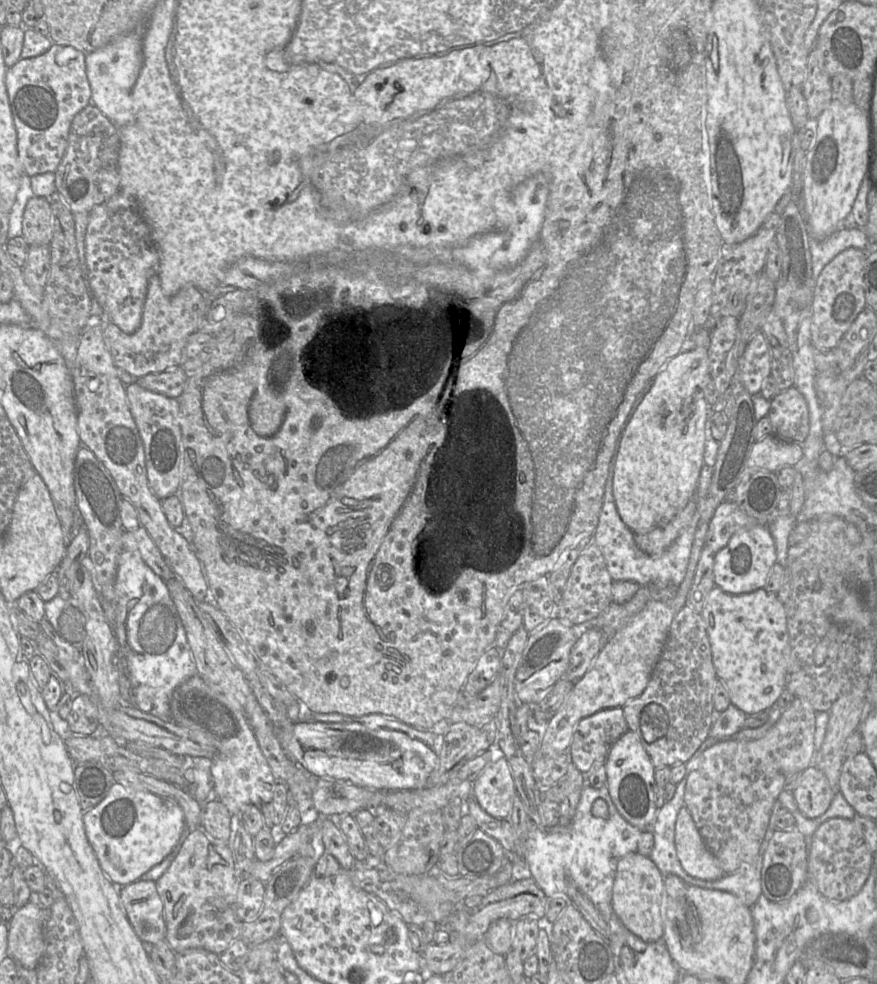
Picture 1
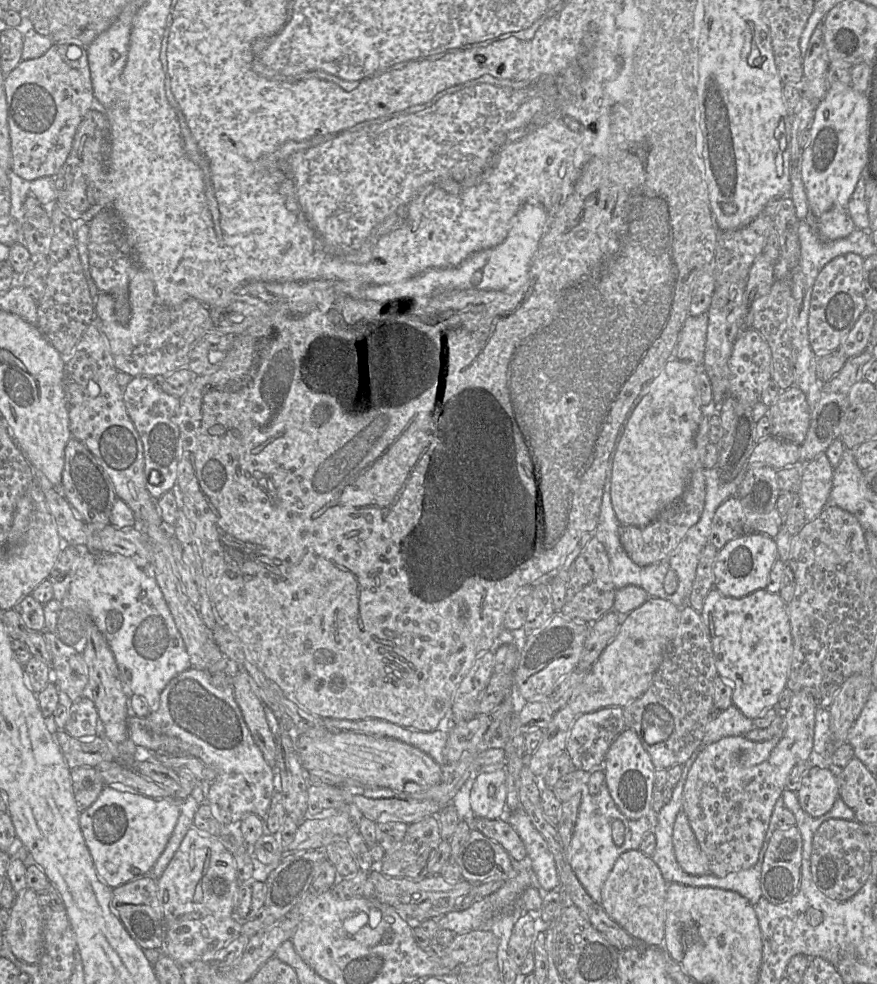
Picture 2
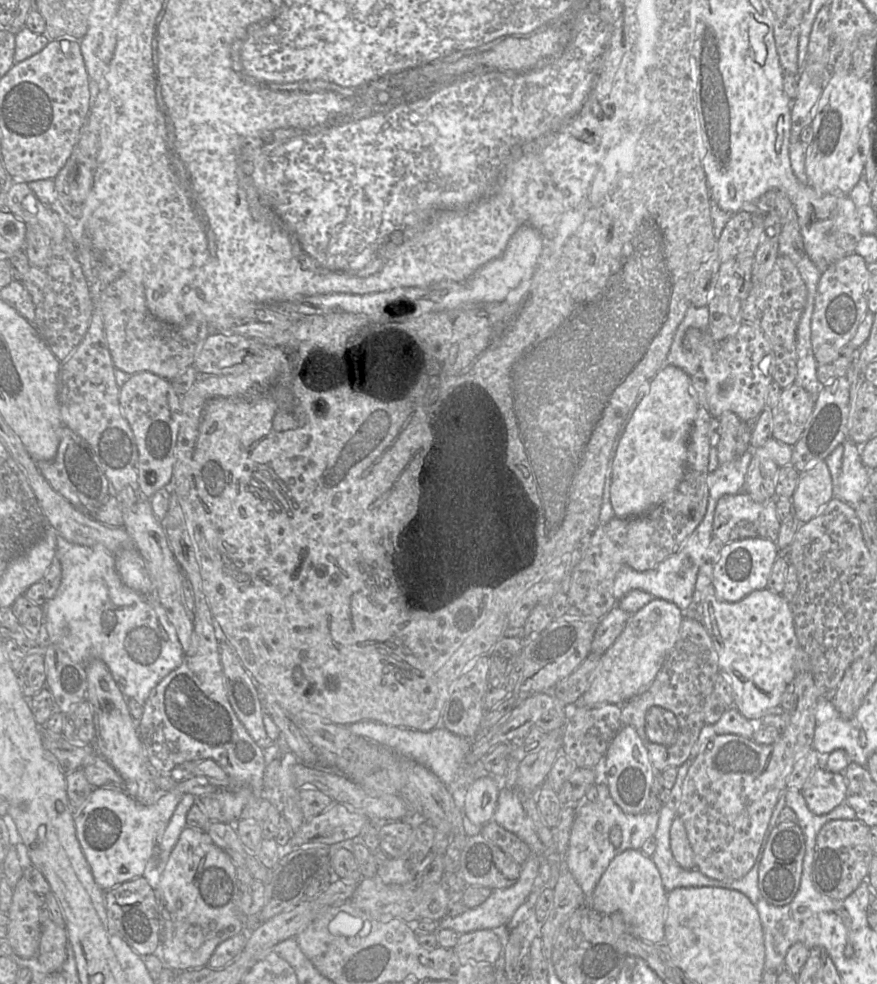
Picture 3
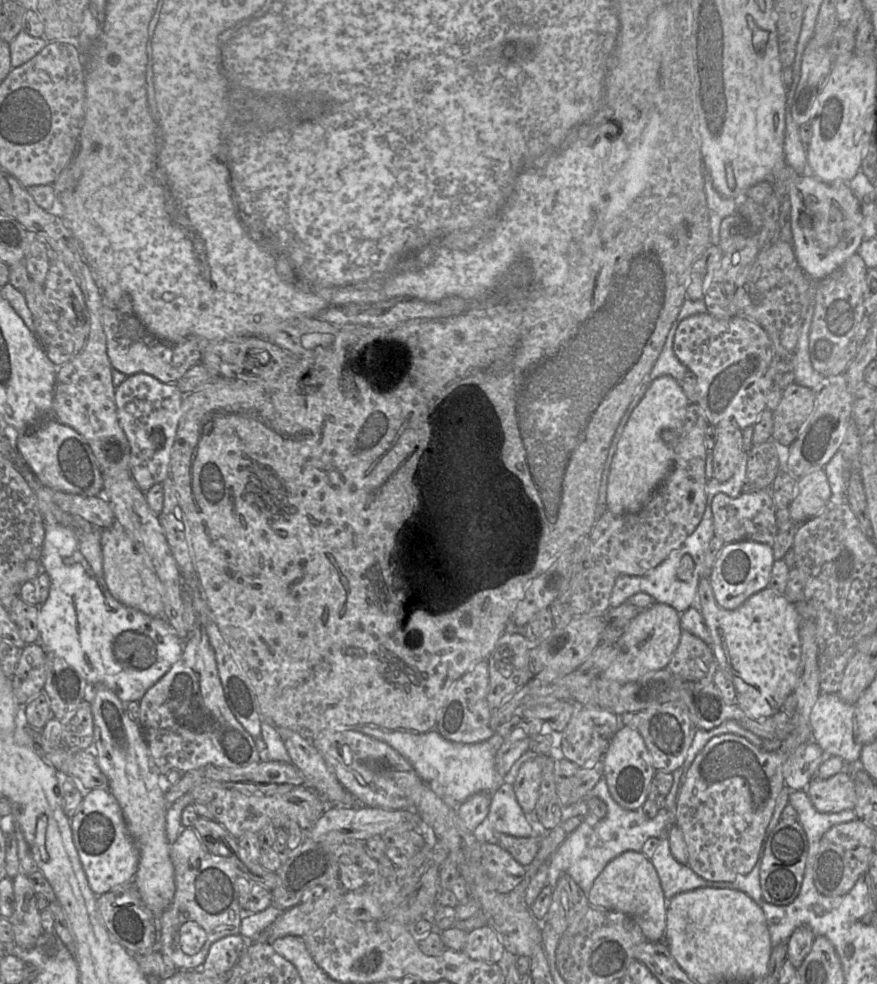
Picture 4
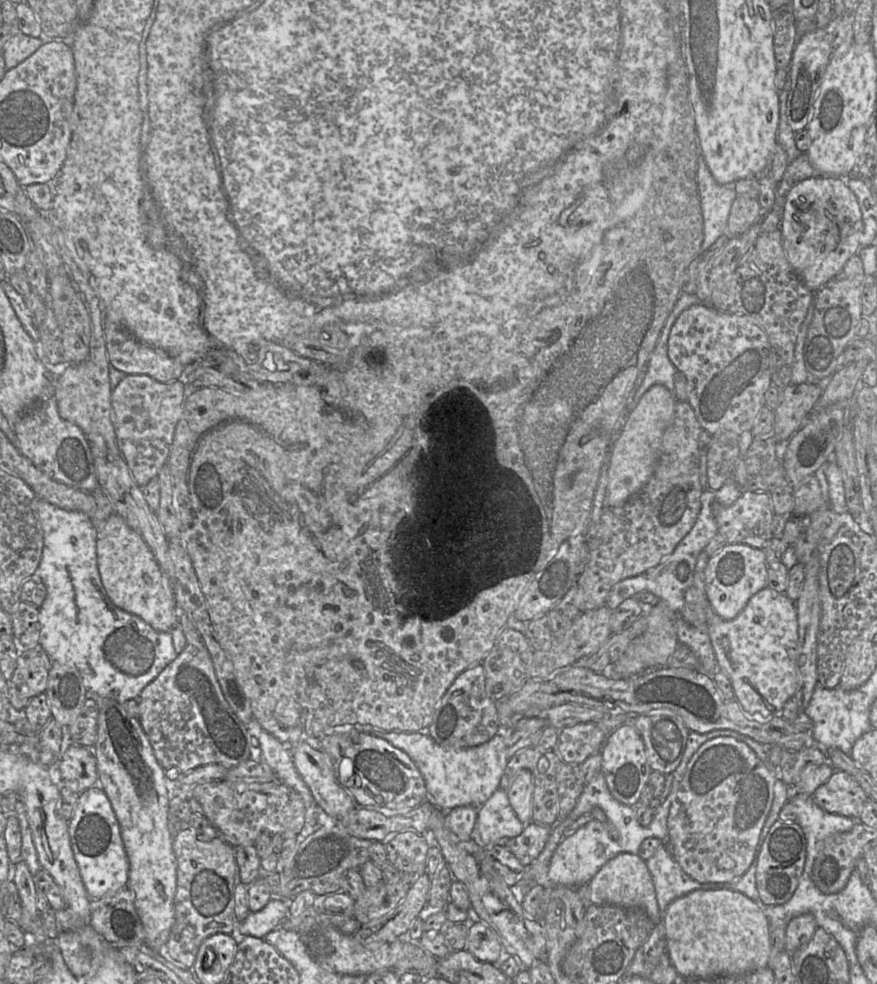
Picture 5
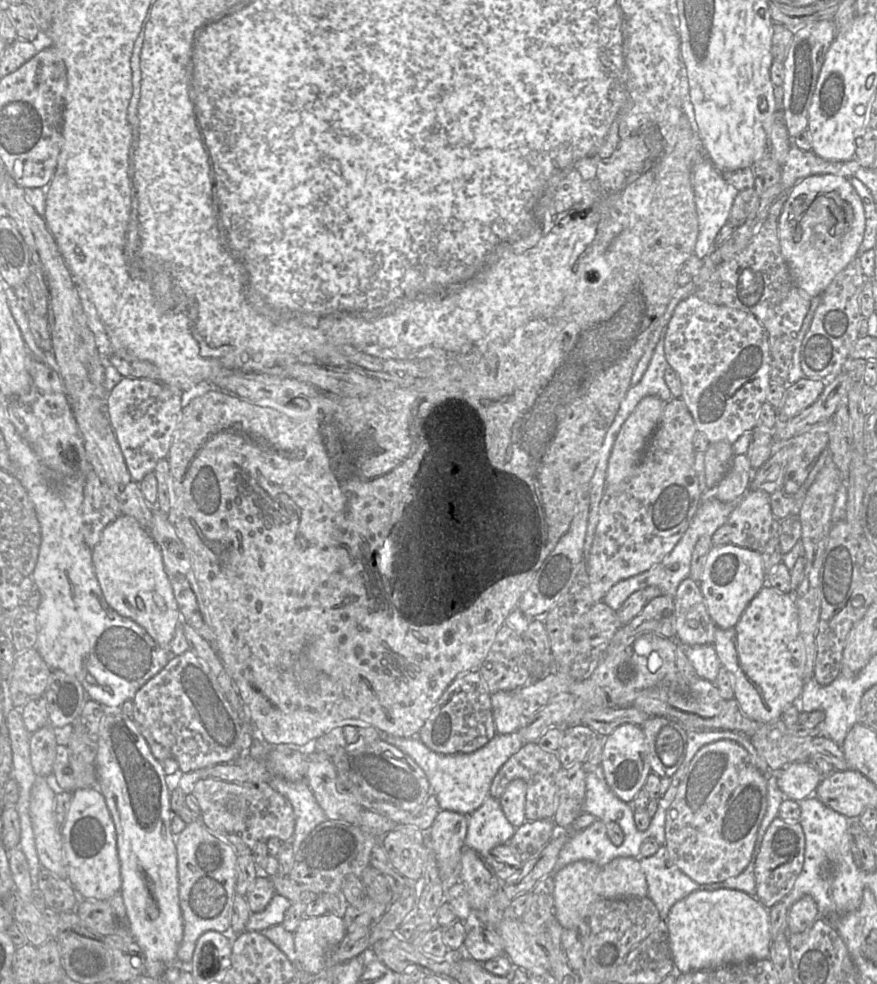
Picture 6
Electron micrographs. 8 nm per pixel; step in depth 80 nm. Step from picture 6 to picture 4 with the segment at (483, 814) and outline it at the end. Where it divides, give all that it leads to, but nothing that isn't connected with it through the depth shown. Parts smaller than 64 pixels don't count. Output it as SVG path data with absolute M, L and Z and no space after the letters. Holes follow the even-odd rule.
M503 783L492 794L487 818L482 822L495 833L514 837L534 835L534 820L525 815L517 801L513 783Z

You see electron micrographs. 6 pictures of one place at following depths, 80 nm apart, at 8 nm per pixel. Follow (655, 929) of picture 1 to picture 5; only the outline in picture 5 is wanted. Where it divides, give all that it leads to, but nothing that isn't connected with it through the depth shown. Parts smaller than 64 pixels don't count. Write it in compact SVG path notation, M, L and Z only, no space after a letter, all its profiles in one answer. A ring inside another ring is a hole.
M623 852L609 860L589 882L588 903L641 909L655 925L662 920L652 876L639 854Z

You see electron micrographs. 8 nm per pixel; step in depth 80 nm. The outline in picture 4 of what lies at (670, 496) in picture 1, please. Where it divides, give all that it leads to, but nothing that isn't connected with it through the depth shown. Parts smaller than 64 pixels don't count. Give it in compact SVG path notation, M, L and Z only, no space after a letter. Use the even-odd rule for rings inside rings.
M661 376L650 384L632 411L613 456L607 484L607 509L616 515L636 513L649 501L671 472L675 453L662 440L662 433L681 430L690 402L680 384L671 376Z

